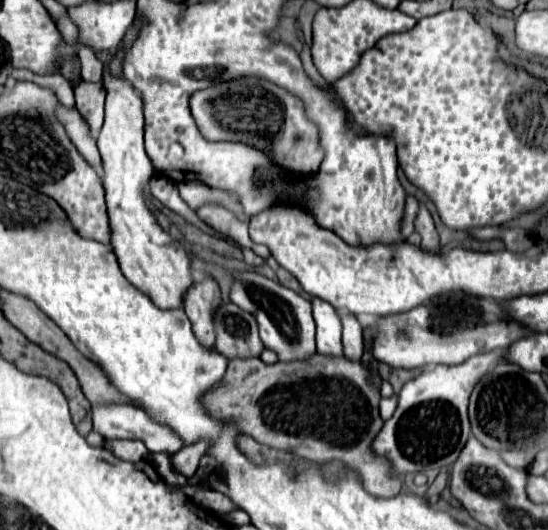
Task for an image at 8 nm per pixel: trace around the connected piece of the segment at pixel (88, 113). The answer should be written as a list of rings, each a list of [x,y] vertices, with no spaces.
[[[81,83],[75,89],[75,101],[79,107],[79,113],[83,119],[87,119],[87,125],[91,127],[93,139],[97,139],[101,125],[103,125],[103,103],[105,103],[105,91],[101,83]]]

